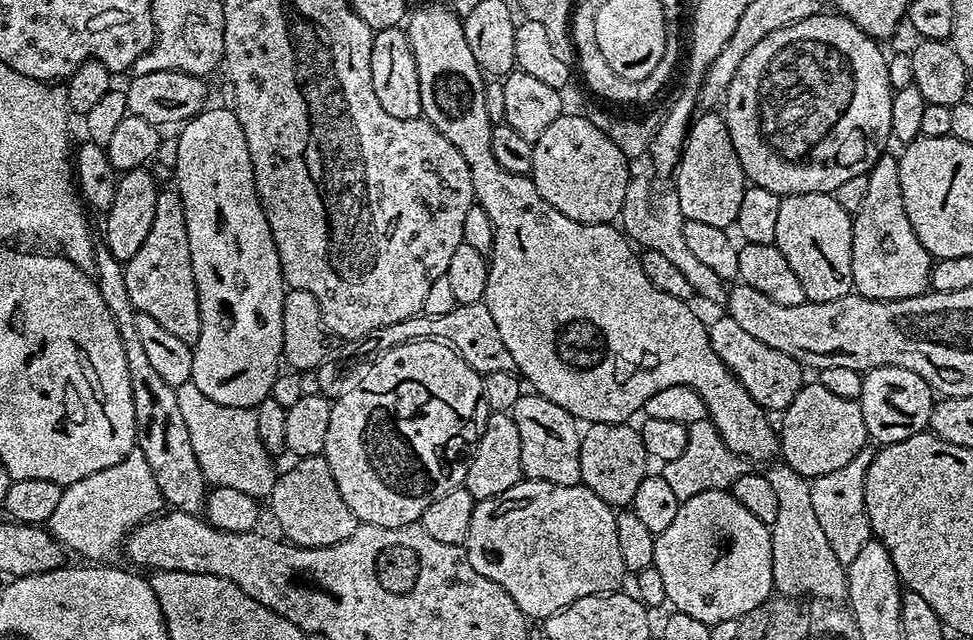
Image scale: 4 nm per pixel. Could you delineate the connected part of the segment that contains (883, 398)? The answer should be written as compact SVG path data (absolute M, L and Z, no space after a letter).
M882 366L863 373L863 377L858 403L869 437L877 440L877 445L902 442L928 428L934 393L924 379L914 374L914 370L902 370L902 366Z

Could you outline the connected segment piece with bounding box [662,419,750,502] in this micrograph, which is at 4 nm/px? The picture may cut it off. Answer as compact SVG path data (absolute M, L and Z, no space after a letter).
M707 419L688 425L686 450L673 460L665 460L662 464L662 474L666 483L674 489L674 494L680 501L694 498L694 494L702 494L713 486L730 486L742 474L750 470L749 461L737 454L722 438L722 434Z

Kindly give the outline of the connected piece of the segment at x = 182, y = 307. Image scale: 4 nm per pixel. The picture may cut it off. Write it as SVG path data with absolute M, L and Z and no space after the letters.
M161 190L158 194L158 207L154 210L154 223L146 242L138 249L138 254L124 264L126 291L137 312L150 314L154 322L182 338L182 342L194 345L200 333L198 314L198 294L194 286L194 270L190 262L190 242L186 234L186 214L180 193L175 190Z

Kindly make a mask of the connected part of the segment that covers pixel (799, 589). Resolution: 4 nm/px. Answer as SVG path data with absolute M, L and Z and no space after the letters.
M783 462L769 463L766 475L770 486L774 486L774 494L778 494L780 505L792 504L792 520L781 518L775 520L770 526L775 591L781 597L843 601L848 591L846 566L842 562L838 562L838 557L834 555L830 542L826 542L826 533L822 531L818 517L814 514L814 505L810 499L812 480L798 474L790 465Z

